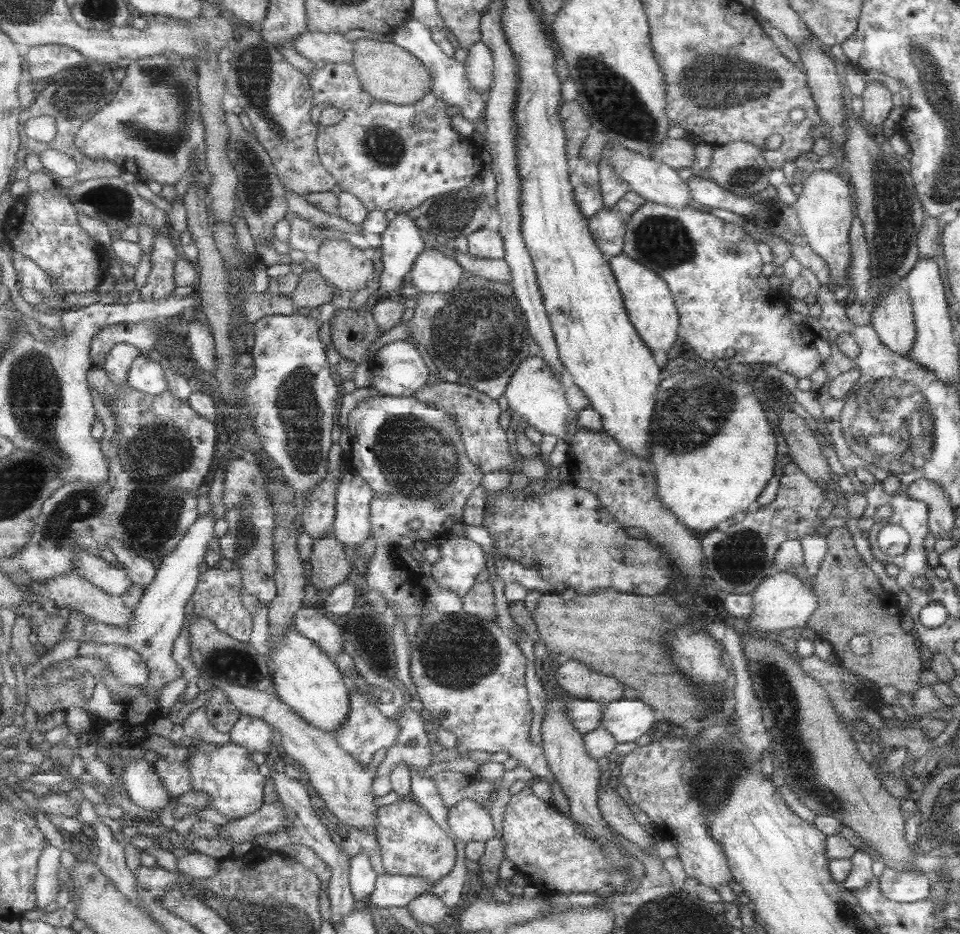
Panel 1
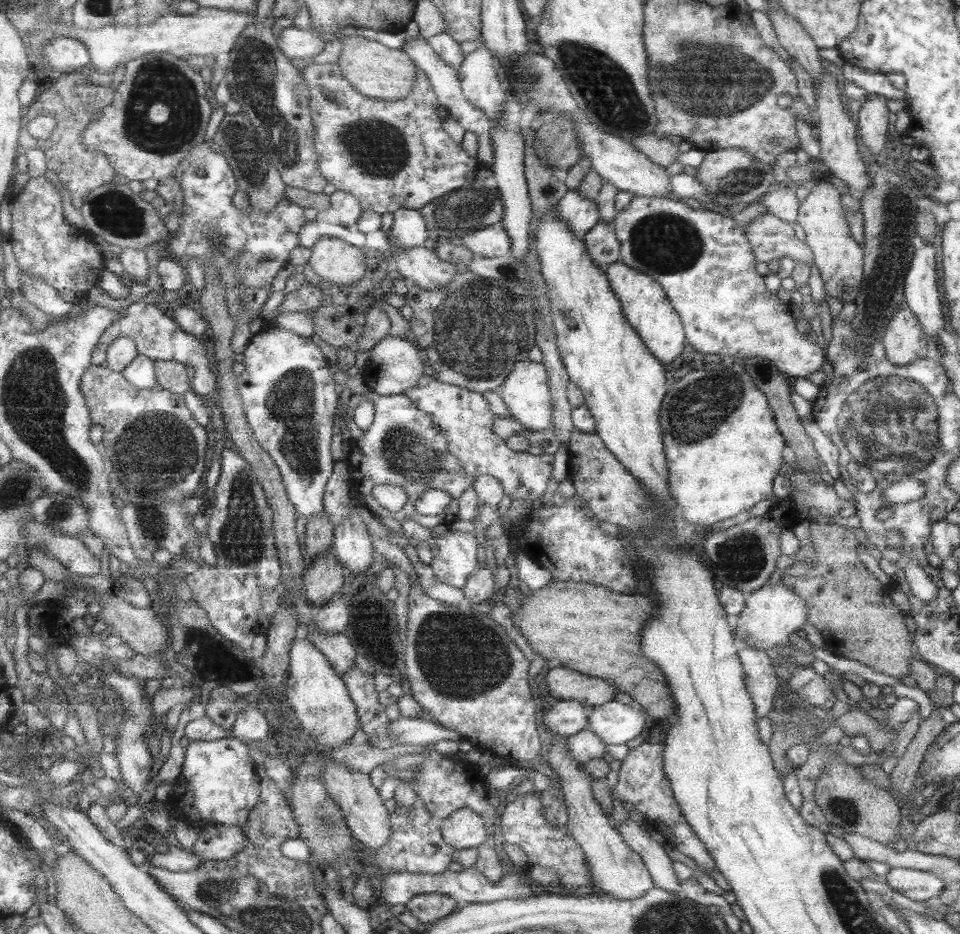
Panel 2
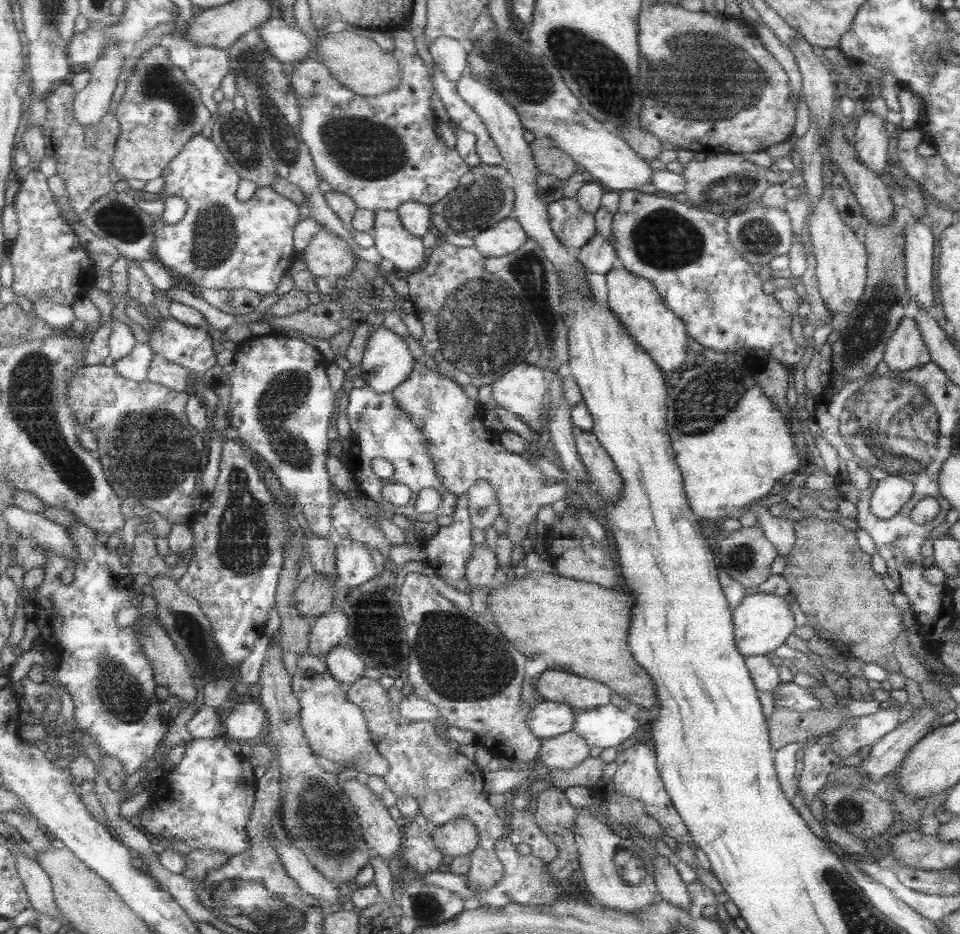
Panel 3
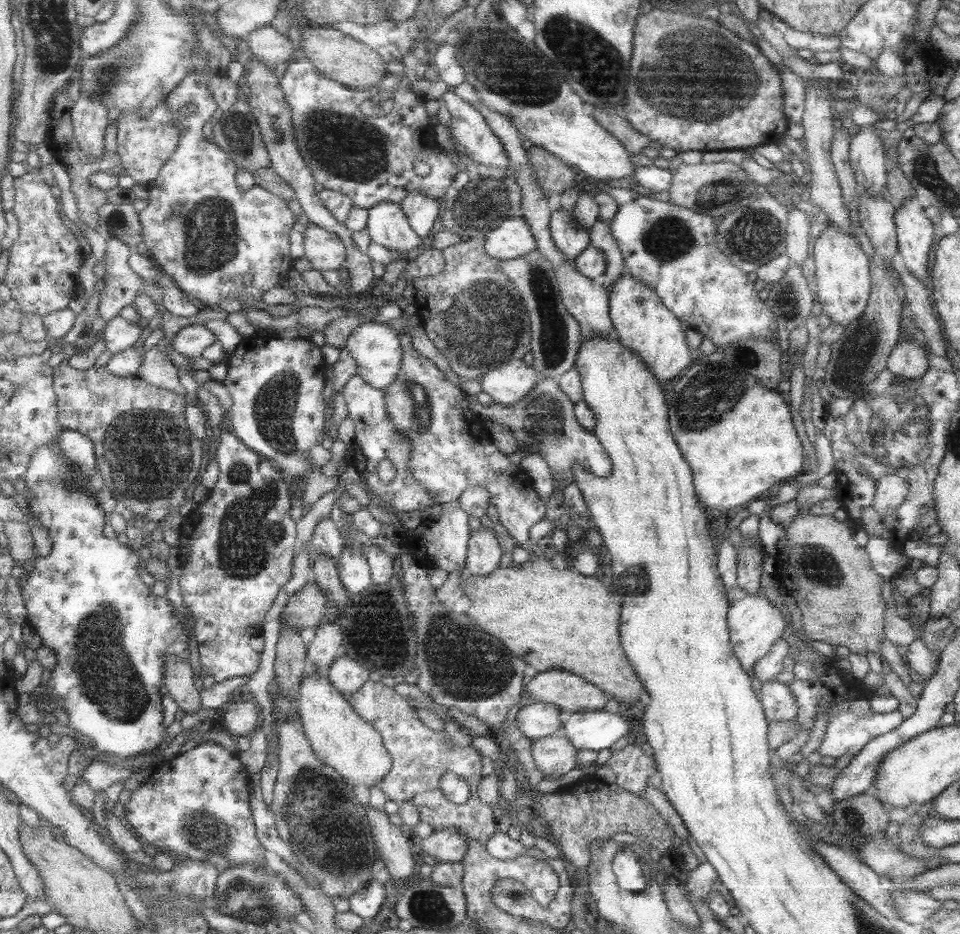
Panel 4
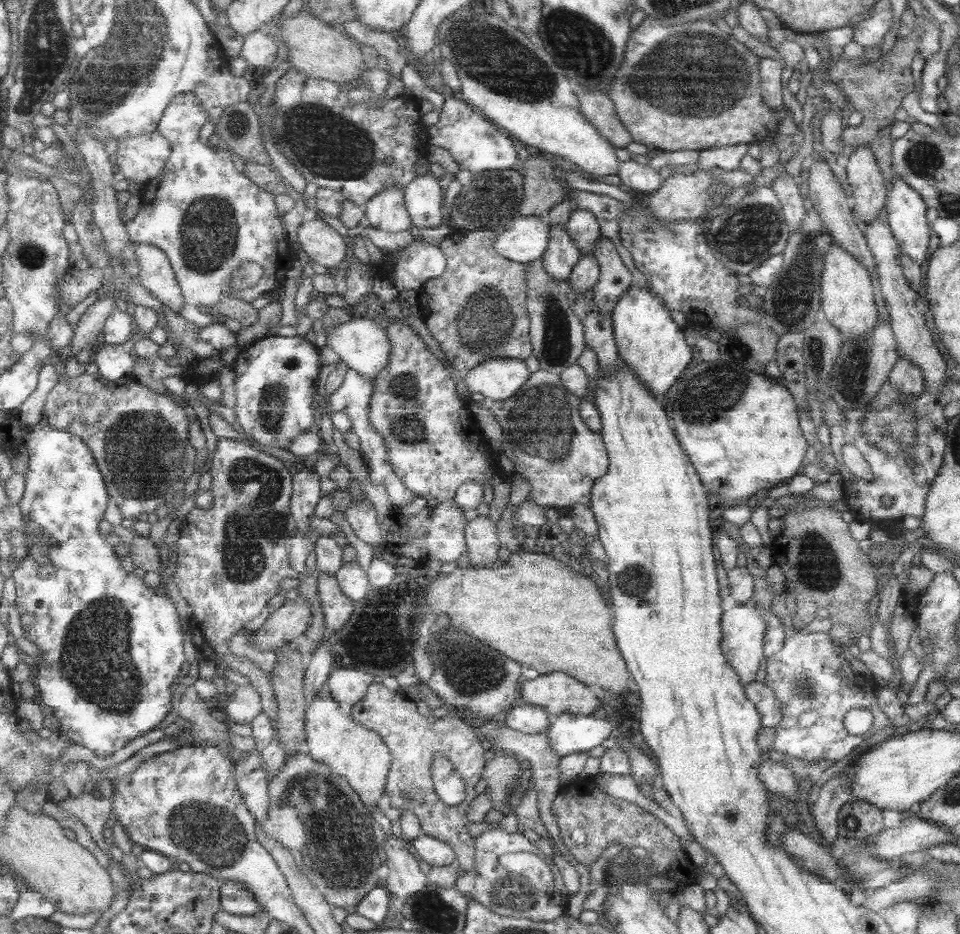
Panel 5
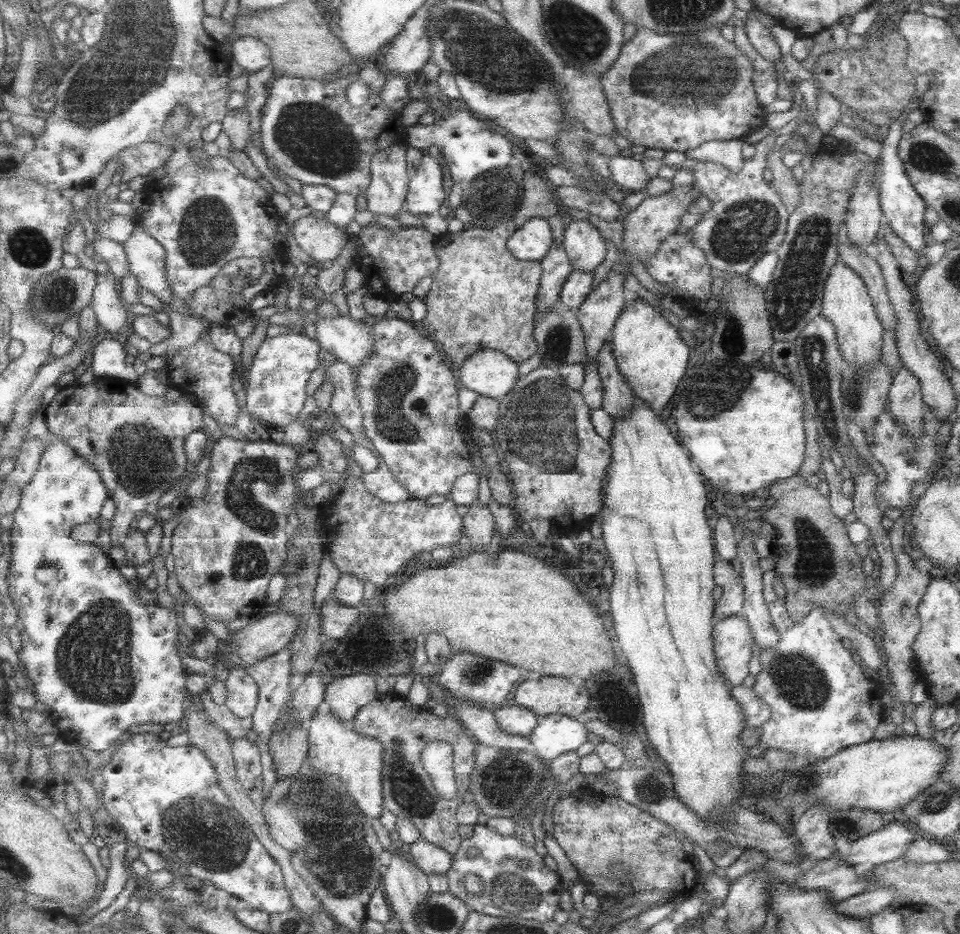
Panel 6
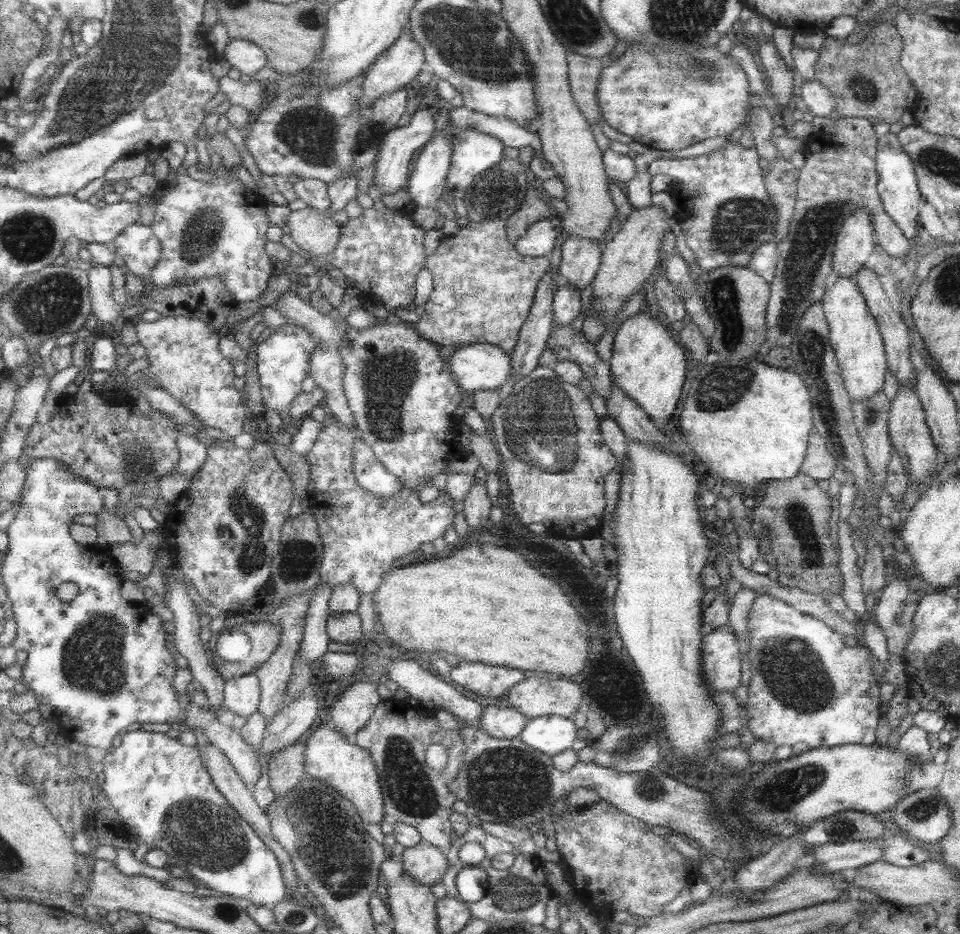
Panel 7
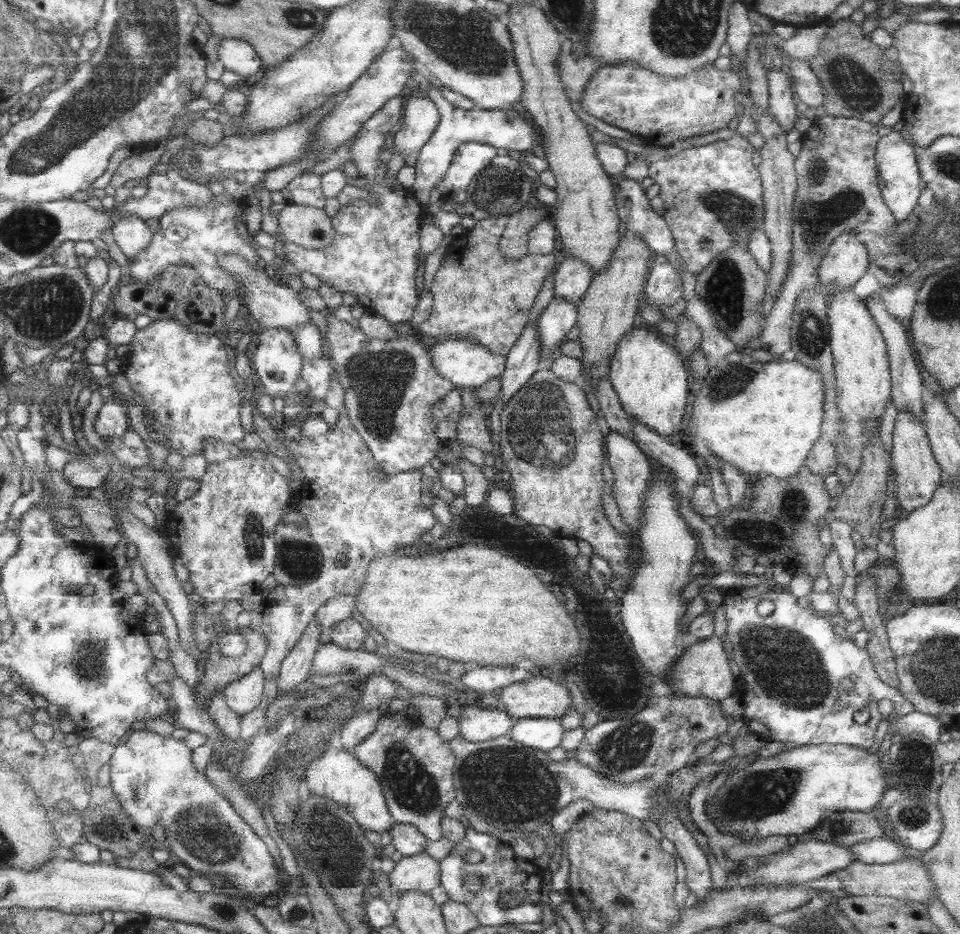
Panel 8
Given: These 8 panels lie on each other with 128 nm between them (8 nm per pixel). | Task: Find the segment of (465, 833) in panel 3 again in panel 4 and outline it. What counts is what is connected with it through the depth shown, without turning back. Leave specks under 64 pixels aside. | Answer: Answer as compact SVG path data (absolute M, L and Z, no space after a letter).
M453 828L435 831L422 839L420 848L438 863L462 862L468 849L466 836Z

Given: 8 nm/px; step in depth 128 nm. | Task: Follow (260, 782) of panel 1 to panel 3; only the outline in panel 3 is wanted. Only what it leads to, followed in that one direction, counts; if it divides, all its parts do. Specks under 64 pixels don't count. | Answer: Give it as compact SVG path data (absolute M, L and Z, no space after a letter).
M225 735L217 738L199 738L186 745L187 751L183 761L173 772L164 772L158 780L157 790L149 800L150 807L142 810L140 825L147 833L153 835L164 846L180 840L192 850L212 848L215 852L224 852L231 856L241 854L250 847L248 823L256 801L258 779L255 778L253 764L249 759L235 754L229 746Z

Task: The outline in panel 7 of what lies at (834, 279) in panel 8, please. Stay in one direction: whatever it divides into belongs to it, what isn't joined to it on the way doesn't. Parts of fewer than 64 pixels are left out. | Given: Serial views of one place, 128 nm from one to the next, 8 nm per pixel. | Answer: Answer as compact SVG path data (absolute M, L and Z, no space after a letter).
M856 208L841 223L834 238L831 258L831 271L838 278L852 279L864 266L876 245L872 234L872 222L864 208Z

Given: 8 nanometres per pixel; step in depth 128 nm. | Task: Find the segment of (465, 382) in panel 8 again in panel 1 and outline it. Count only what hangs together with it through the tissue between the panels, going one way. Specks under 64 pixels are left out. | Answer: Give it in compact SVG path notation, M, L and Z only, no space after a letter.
M540 356L524 358L520 365L516 366L504 396L507 406L517 415L522 425L531 426L541 434L556 436L557 439L566 435L569 408L565 403L564 387Z

